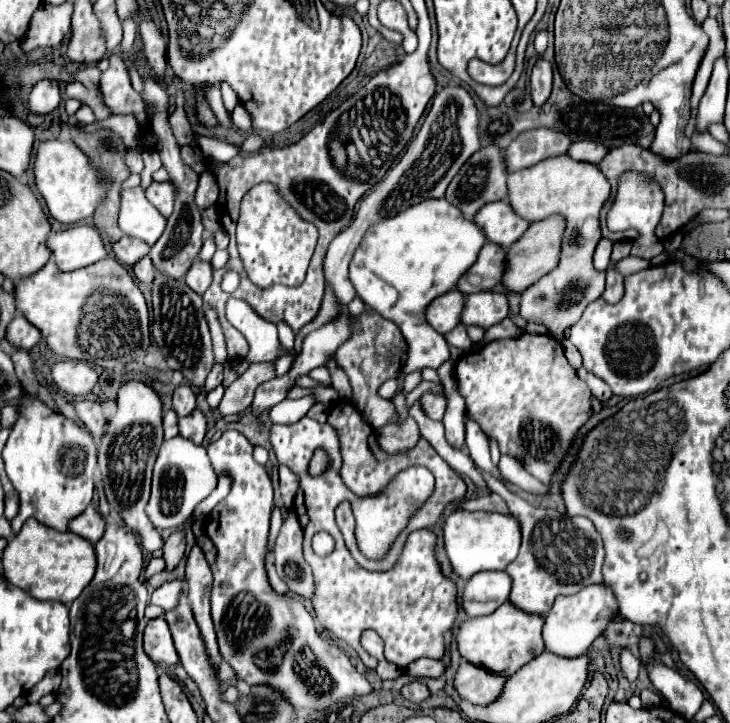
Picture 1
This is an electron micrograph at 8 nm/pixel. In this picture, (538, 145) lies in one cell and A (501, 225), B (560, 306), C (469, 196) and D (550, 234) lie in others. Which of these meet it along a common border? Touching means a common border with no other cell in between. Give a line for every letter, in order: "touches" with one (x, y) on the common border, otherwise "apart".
A: apart
B: touches (538, 162)
C: touches (504, 162)
D: apart

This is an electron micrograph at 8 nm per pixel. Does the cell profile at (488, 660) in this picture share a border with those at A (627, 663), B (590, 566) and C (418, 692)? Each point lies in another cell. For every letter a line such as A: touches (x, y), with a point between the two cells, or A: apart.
A: apart
B: touches (524, 611)
C: apart

